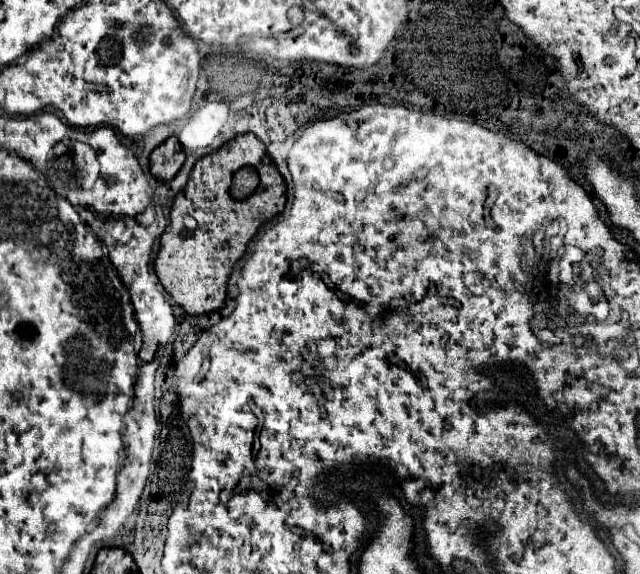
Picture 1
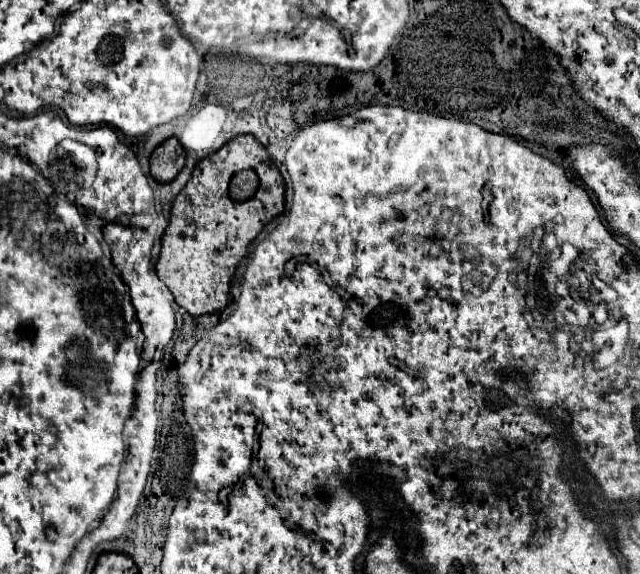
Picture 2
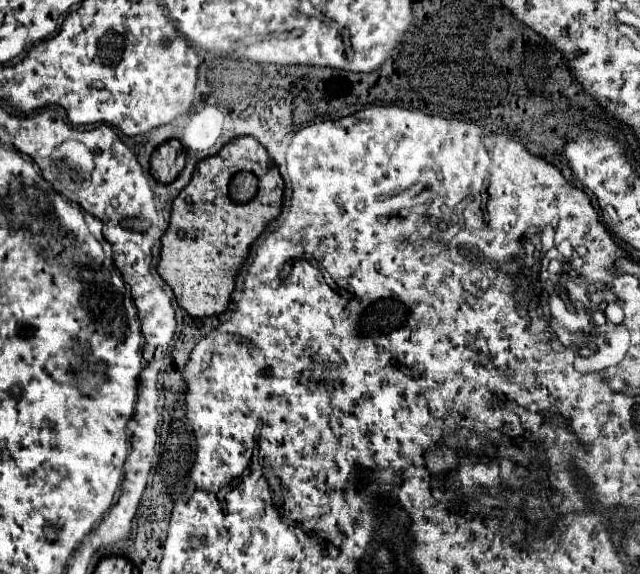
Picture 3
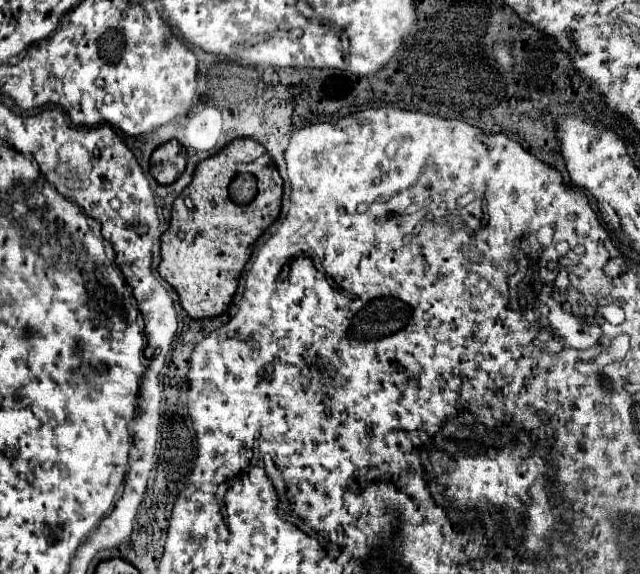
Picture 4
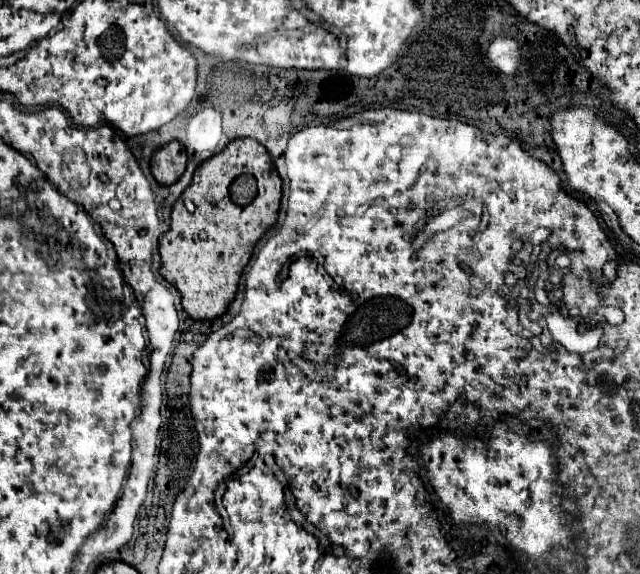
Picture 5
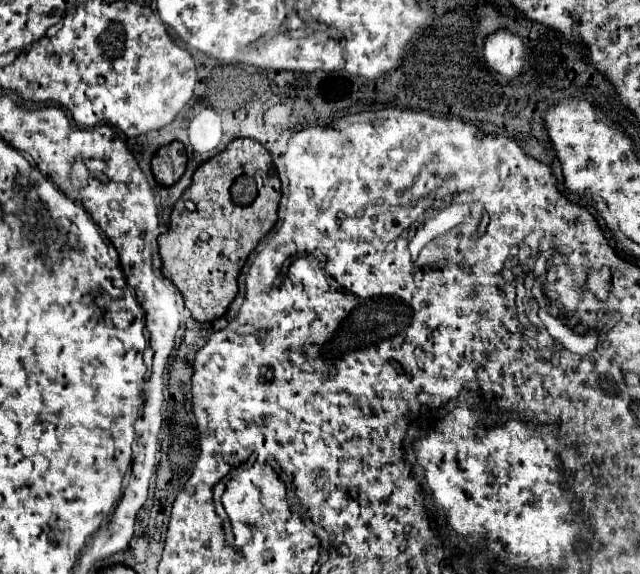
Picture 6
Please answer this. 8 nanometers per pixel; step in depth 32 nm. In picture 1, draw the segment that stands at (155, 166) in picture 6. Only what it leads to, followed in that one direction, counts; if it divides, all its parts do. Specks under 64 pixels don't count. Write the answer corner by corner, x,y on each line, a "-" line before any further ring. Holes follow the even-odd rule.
172,136
150,154
150,172
156,180
168,182
178,174
178,170
184,164
184,158
186,158
184,146
176,136

